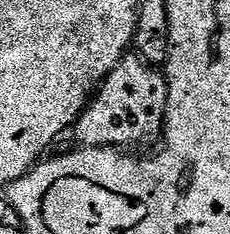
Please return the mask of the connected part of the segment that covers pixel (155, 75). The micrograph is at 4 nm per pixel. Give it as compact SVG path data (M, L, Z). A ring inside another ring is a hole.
M128 52L99 83L97 93L88 102L83 113L75 119L73 134L80 138L83 146L113 146L116 148L135 148L131 146L151 146L162 139L163 117L167 111L167 76L158 65L146 62L134 52Z

